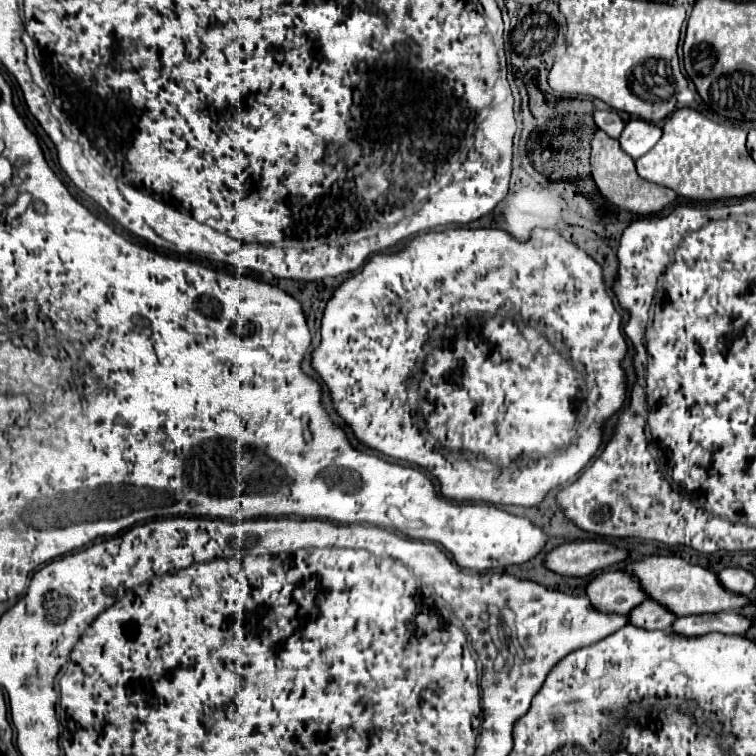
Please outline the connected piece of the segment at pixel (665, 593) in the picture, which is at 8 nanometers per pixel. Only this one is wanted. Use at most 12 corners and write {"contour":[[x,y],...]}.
{"contour":[[677,556],[627,564],[651,600],[677,616],[753,602]]}

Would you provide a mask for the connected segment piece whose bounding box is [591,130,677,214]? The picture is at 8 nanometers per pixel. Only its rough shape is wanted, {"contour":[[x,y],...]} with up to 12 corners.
{"contour":[[597,130],[591,174],[619,208],[653,214],[677,194],[635,172],[619,142]]}

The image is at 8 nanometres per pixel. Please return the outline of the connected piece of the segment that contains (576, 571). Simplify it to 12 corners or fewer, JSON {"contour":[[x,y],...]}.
{"contour":[[575,540],[553,548],[545,566],[589,576],[627,562],[627,550]]}

